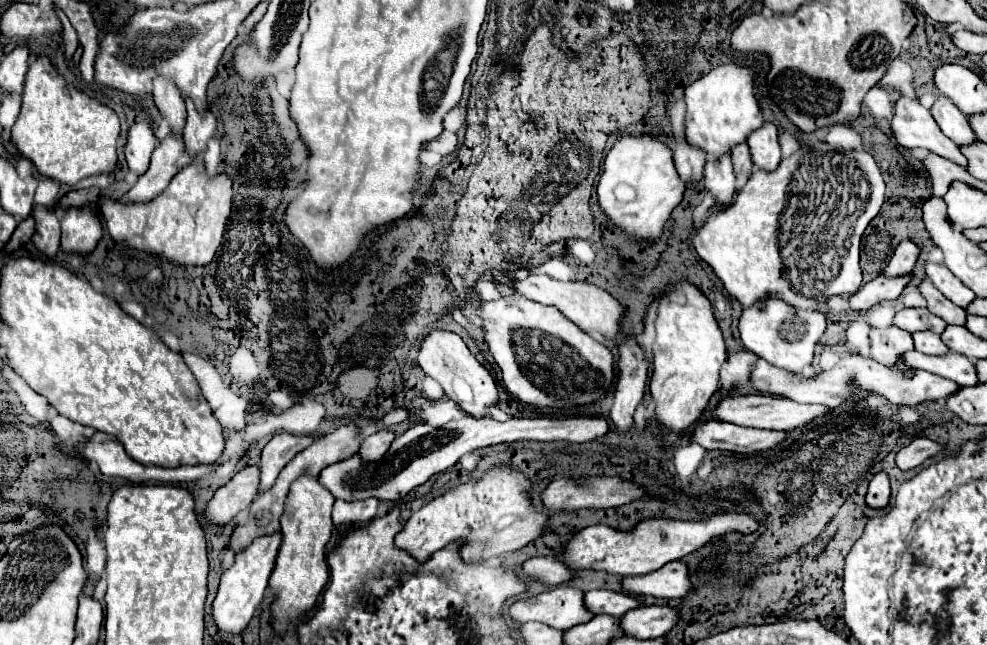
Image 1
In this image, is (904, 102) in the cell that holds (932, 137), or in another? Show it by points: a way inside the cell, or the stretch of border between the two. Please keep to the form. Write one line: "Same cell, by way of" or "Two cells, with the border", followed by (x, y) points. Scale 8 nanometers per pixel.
Same cell, by way of (919, 120)

